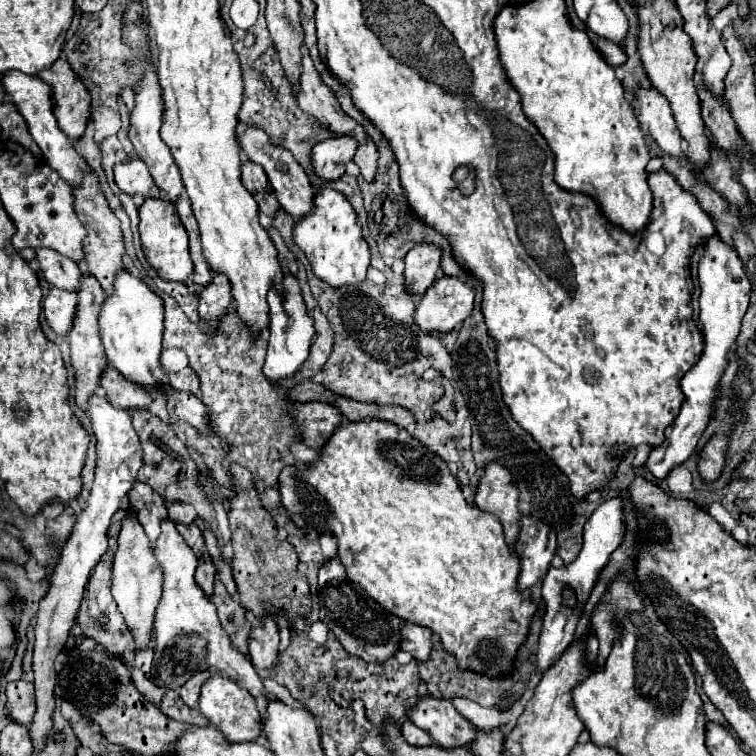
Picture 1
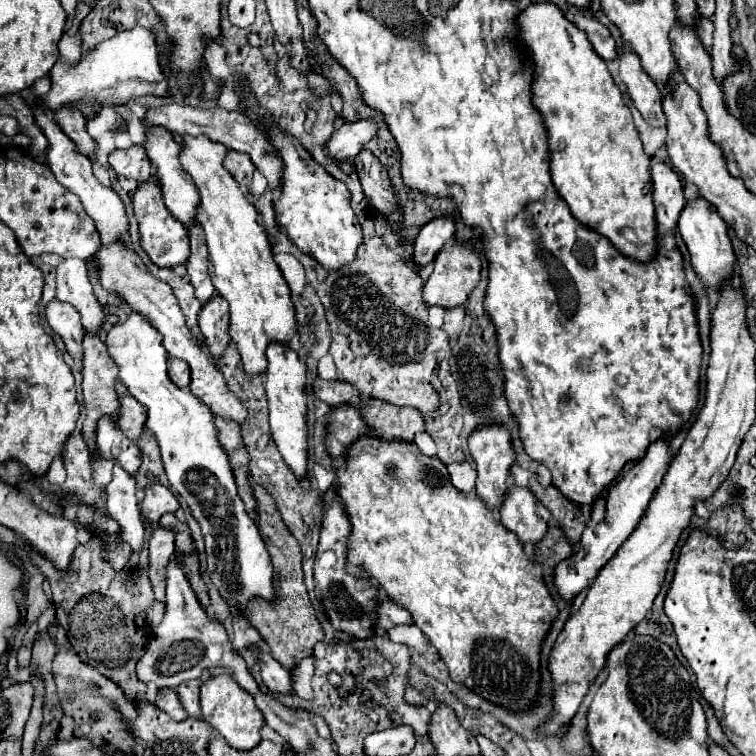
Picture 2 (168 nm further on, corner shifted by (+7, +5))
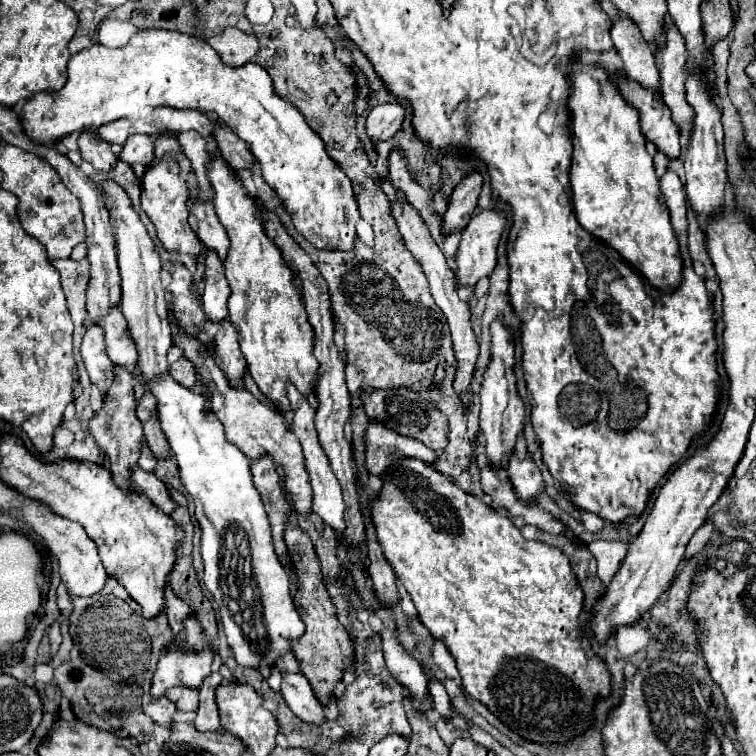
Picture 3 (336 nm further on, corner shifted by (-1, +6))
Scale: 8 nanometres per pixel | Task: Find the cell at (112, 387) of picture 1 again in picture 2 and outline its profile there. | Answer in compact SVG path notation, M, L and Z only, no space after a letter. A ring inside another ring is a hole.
M117 381L115 391L119 395L119 413L115 423L131 441L135 441L147 421L147 411L143 405L139 405L139 401L135 401L135 397L131 397L131 393L127 393L127 387L123 387L123 383Z

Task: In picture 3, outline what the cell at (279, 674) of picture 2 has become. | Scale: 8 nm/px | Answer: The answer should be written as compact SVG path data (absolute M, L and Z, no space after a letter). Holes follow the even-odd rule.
M285 672L283 684L281 684L281 694L297 718L301 718L309 724L317 724L317 726L327 720L325 712L323 712L323 704L315 698L315 694L303 674Z

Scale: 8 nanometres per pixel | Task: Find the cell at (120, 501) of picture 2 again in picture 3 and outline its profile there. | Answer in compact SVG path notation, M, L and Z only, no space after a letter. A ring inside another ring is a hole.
M115 366L115 380L111 390L105 396L101 412L91 420L89 424L91 434L95 436L95 442L101 448L101 454L105 454L111 460L111 474L115 482L123 488L131 486L131 466L137 464L139 452L141 452L141 440L143 440L143 428L135 414L135 396L133 396L133 376L129 370Z

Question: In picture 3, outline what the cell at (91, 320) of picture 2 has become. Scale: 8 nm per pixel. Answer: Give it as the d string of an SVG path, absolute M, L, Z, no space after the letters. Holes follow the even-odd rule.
M111 308L111 312L103 318L103 330L107 340L107 354L113 364L133 366L137 362L135 342L127 332L127 322L121 314L121 308Z

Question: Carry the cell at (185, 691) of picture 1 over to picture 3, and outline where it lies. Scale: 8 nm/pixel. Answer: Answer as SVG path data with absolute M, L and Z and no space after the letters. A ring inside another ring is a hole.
M203 684L199 688L199 710L193 724L199 732L223 732L215 702L215 688L209 684Z

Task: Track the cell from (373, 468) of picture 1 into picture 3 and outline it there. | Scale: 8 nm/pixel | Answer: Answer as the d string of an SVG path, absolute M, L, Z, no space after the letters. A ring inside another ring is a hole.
M403 458L403 462L393 462L383 476L383 490L379 494L379 500L371 504L371 518L375 522L375 532L377 540L385 552L385 558L393 566L395 574L401 578L405 590L411 594L413 604L417 608L419 620L427 626L427 630L433 634L433 638L441 640L451 656L457 662L457 670L461 674L461 682L465 692L485 704L505 726L509 726L513 732L517 732L521 738L551 746L551 744L569 744L571 740L583 736L587 728L595 724L595 706L599 700L609 698L611 694L611 674L605 666L605 662L593 652L591 640L587 634L581 632L579 628L579 614L585 604L585 594L577 582L575 572L569 566L569 558L559 550L549 544L537 542L537 540L525 540L519 532L519 528L505 516L501 516L497 510L487 506L481 498L471 496L463 492L457 484L453 484L447 476L437 472L433 466L413 460L413 458Z

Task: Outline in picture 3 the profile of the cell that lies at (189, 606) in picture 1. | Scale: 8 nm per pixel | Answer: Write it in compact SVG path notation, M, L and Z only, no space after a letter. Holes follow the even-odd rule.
M191 614L191 618L185 620L185 630L179 636L175 636L175 642L159 658L157 670L155 670L153 680L151 680L151 690L149 690L151 698L161 698L166 690L175 686L199 688L199 684L211 674L213 658L215 658L215 652L213 652L211 644L203 638L203 632L201 632L197 618Z

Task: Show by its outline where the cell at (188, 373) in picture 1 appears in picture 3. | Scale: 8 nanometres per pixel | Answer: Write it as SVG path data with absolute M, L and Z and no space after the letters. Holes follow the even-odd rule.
M179 358L175 364L169 366L169 376L173 380L177 380L181 386L185 388L193 388L195 386L195 366L187 360L187 358Z

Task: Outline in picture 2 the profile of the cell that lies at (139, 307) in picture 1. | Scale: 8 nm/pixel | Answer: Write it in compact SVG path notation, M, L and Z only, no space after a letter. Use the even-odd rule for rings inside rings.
M131 311L123 323L111 325L105 337L107 351L115 365L119 367L119 379L125 383L129 393L147 409L147 427L155 433L157 443L161 447L163 465L169 483L175 487L175 491L187 501L193 517L199 521L203 535L205 535L205 549L207 549L207 569L211 571L211 581L219 589L219 593L227 599L227 603L233 607L239 607L245 611L245 603L251 597L263 597L273 599L273 567L269 553L263 545L263 539L257 531L257 525L249 519L243 501L237 495L235 479L229 467L229 459L225 449L217 441L217 429L213 425L213 413L211 409L201 403L193 393L179 389L171 383L167 375L167 351L163 349L159 331L141 315Z

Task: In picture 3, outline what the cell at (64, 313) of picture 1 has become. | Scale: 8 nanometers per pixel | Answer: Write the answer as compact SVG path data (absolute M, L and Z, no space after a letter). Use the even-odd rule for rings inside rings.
M93 324L81 344L81 356L85 360L87 372L91 382L101 390L101 394L107 394L107 388L111 388L111 380L115 378L113 374L113 362L107 356L105 350L105 340L103 340L103 328Z

